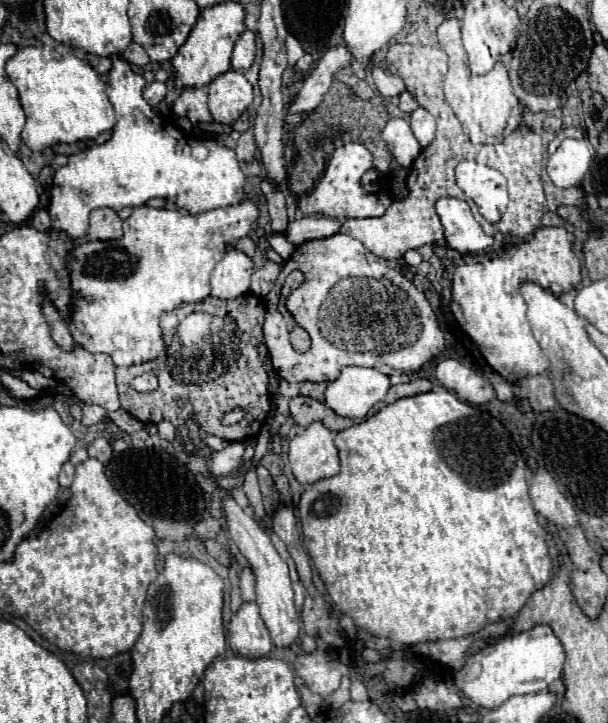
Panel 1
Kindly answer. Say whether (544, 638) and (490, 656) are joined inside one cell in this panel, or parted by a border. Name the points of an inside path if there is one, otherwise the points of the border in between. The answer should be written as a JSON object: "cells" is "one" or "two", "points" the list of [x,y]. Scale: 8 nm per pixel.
{"cells":"one","points":[[517,650]]}

